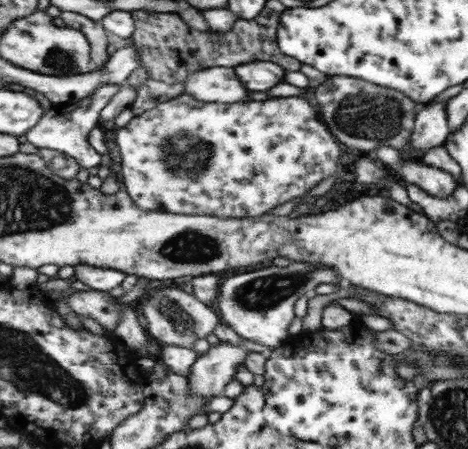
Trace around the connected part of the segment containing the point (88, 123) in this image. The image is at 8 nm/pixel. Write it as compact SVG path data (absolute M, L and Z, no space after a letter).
M105 85L96 91L94 95L78 101L61 106L62 109L51 109L50 113L42 119L38 126L27 134L27 139L39 149L57 149L70 157L75 157L82 167L98 167L103 165L102 154L91 144L90 133L99 127L102 121L104 109L118 95L121 85Z

